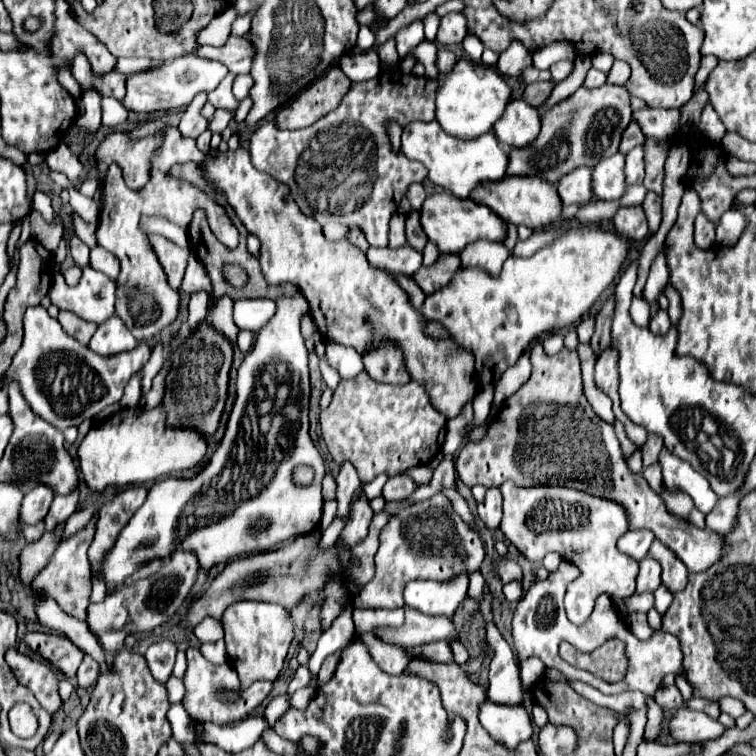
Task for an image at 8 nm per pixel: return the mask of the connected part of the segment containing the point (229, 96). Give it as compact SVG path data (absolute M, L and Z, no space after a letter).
M229 73L229 75L219 83L219 87L213 91L213 107L217 107L217 109L229 109L229 111L235 111L235 109L237 109L239 101L237 101L237 99L233 97L233 93L231 93L233 79L235 79L235 75Z

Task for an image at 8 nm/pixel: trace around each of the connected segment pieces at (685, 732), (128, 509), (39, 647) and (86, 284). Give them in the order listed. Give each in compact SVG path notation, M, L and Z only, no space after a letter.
M679 709L677 715L669 721L671 735L675 741L709 741L723 735L725 727L721 727L719 721L709 719L705 713L695 713L689 709Z
M133 485L119 493L119 497L103 507L99 511L99 525L97 525L97 539L93 539L89 547L89 561L93 565L93 571L101 571L99 565L105 559L105 555L111 551L113 543L117 541L121 529L129 523L133 513L145 503L147 487L145 485Z
M27 633L25 643L33 653L43 655L51 661L53 667L61 669L67 677L75 677L77 667L83 659L83 651L71 643L65 635L51 635L51 633Z
M91 265L83 269L83 277L75 287L69 287L65 279L61 279L61 273L55 273L49 297L59 309L67 309L97 325L115 313L115 281Z

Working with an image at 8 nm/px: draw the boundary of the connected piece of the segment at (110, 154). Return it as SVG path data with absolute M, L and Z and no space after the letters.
M163 131L131 139L127 133L111 133L97 149L97 165L99 165L99 181L105 177L105 171L111 163L118 163L124 174L128 187L139 190L149 181L151 159L159 153L163 145Z

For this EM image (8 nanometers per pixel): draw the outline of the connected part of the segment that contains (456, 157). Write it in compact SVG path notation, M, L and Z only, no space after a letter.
M417 121L403 129L401 150L409 159L423 163L429 169L429 179L435 185L449 189L453 195L467 199L481 181L499 181L507 171L507 153L499 147L493 133L485 133L473 141L461 141L447 135L437 121Z

